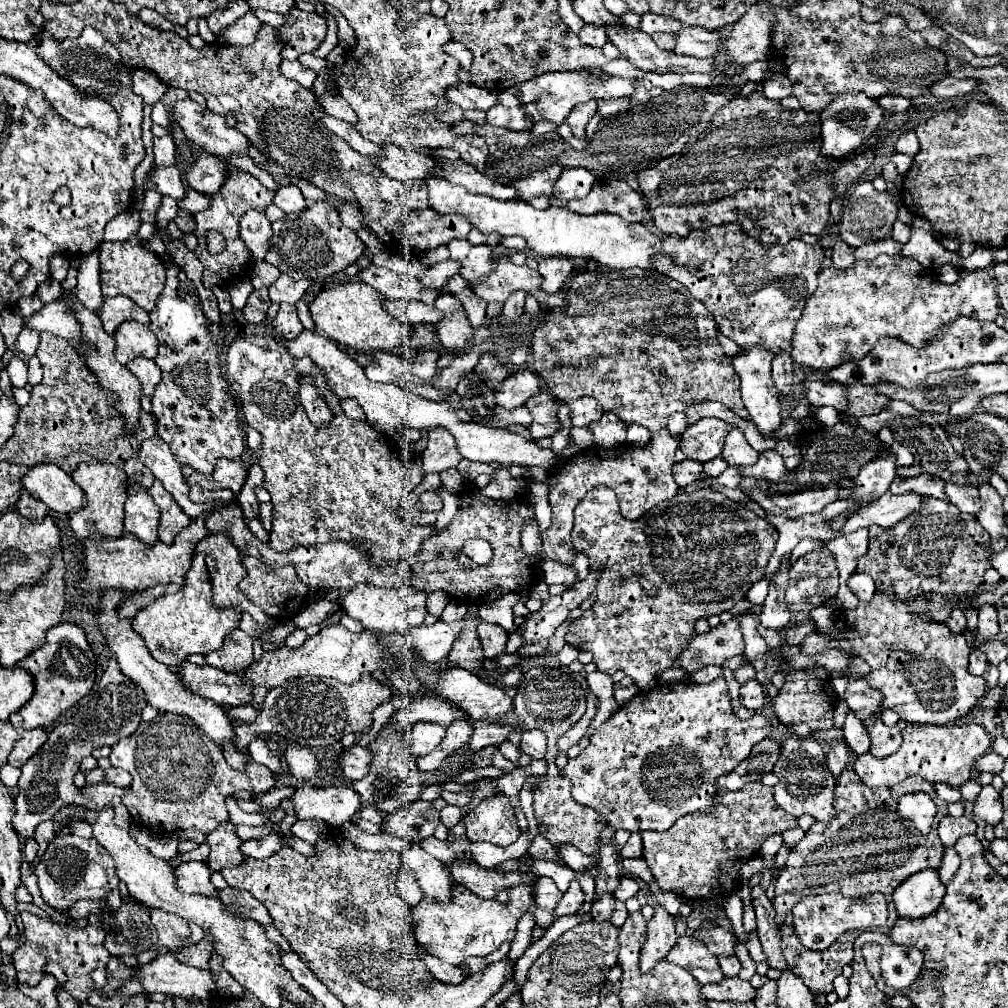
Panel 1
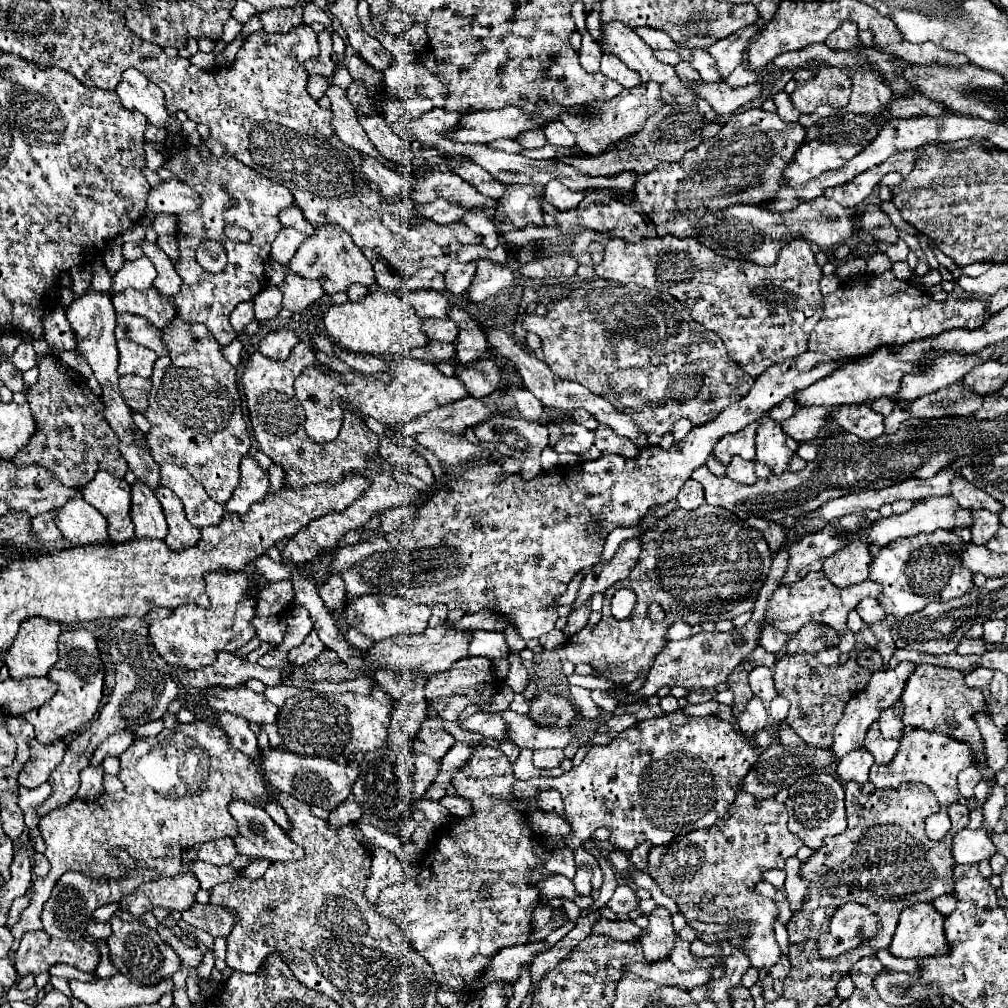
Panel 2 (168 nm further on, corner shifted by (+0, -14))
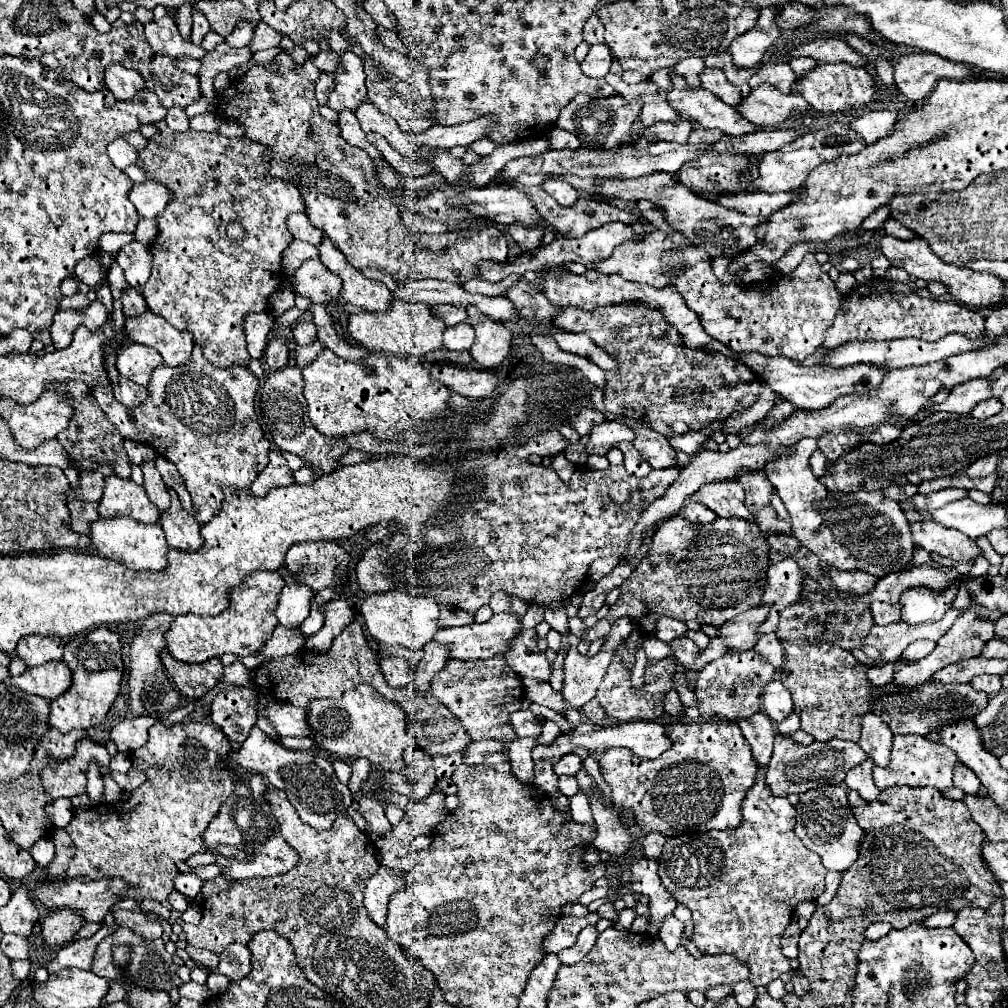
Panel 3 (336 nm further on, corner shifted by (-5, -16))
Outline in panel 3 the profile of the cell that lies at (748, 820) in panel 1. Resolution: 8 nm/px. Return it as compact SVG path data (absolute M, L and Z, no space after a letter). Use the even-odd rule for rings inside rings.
M763 776L755 780L743 800L745 816L739 828L693 832L691 836L671 836L663 846L659 858L659 876L663 886L675 896L679 904L689 906L693 914L691 940L703 954L731 954L749 968L749 980L755 986L767 986L771 980L791 970L789 958L781 954L781 934L793 918L799 902L815 902L825 892L827 868L819 856L803 846L795 836L795 808L787 798L777 798L767 788Z

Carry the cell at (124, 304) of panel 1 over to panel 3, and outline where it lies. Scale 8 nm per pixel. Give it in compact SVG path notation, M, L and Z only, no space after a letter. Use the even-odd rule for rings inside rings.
M153 312L127 318L127 336L131 342L139 342L155 348L165 364L185 366L191 362L195 338L187 330L177 330L167 320Z

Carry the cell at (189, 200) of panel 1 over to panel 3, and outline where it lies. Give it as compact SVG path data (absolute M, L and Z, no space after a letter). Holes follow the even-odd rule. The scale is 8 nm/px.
M139 220L135 230L135 240L141 244L151 244L157 236L157 222L155 220Z

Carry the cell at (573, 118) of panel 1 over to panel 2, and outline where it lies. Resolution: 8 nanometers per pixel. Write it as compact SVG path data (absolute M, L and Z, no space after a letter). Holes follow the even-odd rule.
M560 120L550 122L550 124L544 128L544 134L546 134L548 142L554 144L554 146L564 146L564 148L574 146L574 138L576 138L576 134L570 132Z

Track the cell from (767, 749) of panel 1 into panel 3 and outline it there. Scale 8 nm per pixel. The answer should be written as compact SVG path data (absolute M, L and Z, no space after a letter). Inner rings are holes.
M777 734L771 764L765 770L765 780L775 796L801 794L823 784L841 784L845 780L845 774L863 760L867 760L867 754L855 742L833 738L829 742L813 742L809 746L803 746Z

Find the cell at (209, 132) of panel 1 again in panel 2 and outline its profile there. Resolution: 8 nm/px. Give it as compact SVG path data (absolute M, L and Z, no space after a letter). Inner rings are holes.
M128 68L126 74L122 74L122 82L116 86L116 94L120 96L124 108L142 112L148 122L158 128L168 128L170 112L166 108L162 90L154 82L144 78L138 70Z

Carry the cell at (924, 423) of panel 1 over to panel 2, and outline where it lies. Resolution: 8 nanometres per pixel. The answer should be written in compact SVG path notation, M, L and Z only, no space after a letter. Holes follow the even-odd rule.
M956 476L952 480L950 486L950 496L962 506L962 508L986 508L990 512L1000 512L1002 504L998 500L994 500L990 494L982 492L980 488L976 488L972 482L968 482L964 476Z

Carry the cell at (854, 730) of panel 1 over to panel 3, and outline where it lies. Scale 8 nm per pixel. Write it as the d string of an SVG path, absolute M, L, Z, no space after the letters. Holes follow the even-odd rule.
M865 760L863 764L851 768L851 770L847 772L847 778L845 778L845 784L847 784L851 790L857 790L859 796L861 796L863 800L867 800L867 802L875 800L875 798L879 796L879 792L881 792L881 790L875 786L875 782L873 782L871 770L873 770L873 760Z

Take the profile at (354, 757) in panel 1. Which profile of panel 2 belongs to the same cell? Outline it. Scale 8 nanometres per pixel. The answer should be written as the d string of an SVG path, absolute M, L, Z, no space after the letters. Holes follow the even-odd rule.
M274 748L260 750L260 756L262 756L260 768L262 768L266 780L276 790L288 792L294 798L298 798L306 804L320 806L324 810L336 808L340 802L344 802L352 794L352 786L358 778L358 762L338 764L334 760L328 760L328 758L298 756L298 754L288 752L288 750L274 750Z

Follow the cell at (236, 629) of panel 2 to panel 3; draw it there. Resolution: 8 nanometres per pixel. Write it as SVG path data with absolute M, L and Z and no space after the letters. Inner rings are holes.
M257 571L251 574L243 584L233 588L231 606L219 616L195 616L183 614L173 620L169 632L165 634L167 648L173 658L181 662L203 662L221 654L257 654L263 644L271 638L273 628L277 626L275 606L283 590L283 576L277 571Z

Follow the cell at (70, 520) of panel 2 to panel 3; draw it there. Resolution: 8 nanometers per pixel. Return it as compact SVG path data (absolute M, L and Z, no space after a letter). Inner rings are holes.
M99 518L91 524L91 538L99 556L111 558L129 570L161 572L167 568L169 544L159 524L143 524L133 518Z

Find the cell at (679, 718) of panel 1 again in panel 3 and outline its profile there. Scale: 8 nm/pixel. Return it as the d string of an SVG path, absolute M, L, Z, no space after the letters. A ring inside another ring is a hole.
M677 722L671 728L671 740L673 748L663 752L657 760L643 760L627 748L611 748L603 752L599 760L601 776L613 788L613 798L609 802L615 808L633 810L635 822L645 834L657 830L665 836L677 836L713 828L737 828L741 822L741 802L757 776L751 748L743 738L739 726L727 722Z

